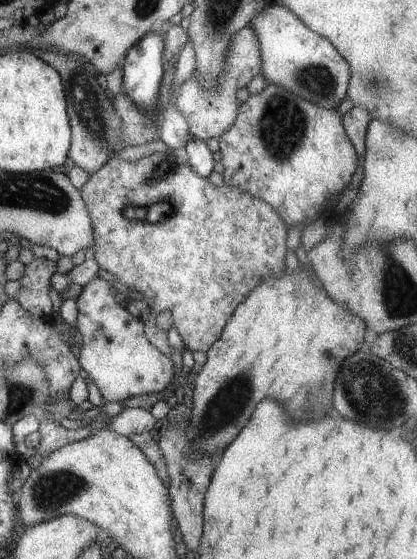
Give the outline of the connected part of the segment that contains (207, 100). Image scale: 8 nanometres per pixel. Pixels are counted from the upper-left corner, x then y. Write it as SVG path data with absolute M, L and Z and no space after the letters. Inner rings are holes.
M253 25L244 26L236 35L232 35L228 49L226 49L226 57L224 57L224 65L218 77L218 85L216 89L202 89L196 83L196 73L192 75L176 89L172 89L172 99L176 105L176 111L186 119L188 123L188 133L190 138L208 141L211 137L218 139L224 129L228 129L236 117L236 109L239 103L236 101L236 91L246 87L250 80L260 71L260 45L256 39Z

